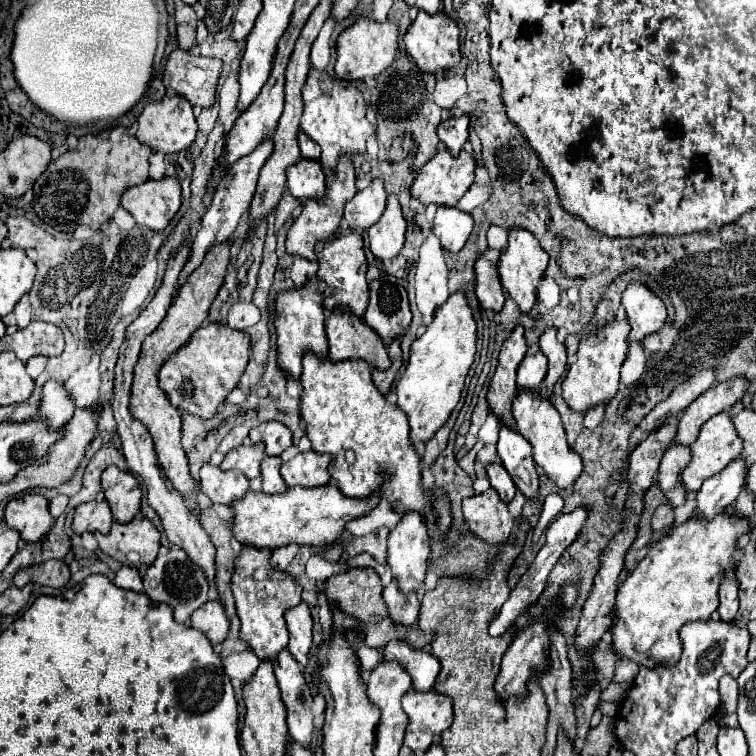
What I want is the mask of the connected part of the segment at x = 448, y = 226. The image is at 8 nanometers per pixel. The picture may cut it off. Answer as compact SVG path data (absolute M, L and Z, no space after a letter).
M440 206L436 210L432 222L432 234L440 240L442 248L448 252L458 252L466 244L472 228L474 228L474 220L468 212L446 206Z

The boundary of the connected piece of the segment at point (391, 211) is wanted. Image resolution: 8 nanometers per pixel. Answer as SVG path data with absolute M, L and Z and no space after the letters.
M388 194L384 214L380 216L378 224L368 228L370 252L380 260L390 260L398 256L398 252L404 246L404 234L406 234L406 220L400 212L398 198L396 194Z

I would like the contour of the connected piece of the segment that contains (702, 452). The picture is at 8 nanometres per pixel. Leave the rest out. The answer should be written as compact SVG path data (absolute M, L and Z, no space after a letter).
M722 412L722 414L712 416L708 422L704 422L696 442L690 446L690 452L692 452L692 460L682 472L682 484L684 484L686 490L698 492L706 478L718 474L720 470L724 470L732 460L736 460L742 454L742 440L738 438L730 416Z

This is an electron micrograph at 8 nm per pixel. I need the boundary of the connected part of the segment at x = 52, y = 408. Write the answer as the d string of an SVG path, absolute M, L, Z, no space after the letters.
M50 380L44 386L42 406L40 406L40 412L34 416L34 420L44 420L54 430L58 430L58 428L62 428L62 424L66 424L72 418L74 410L76 410L74 402L66 394L64 386L60 382Z

